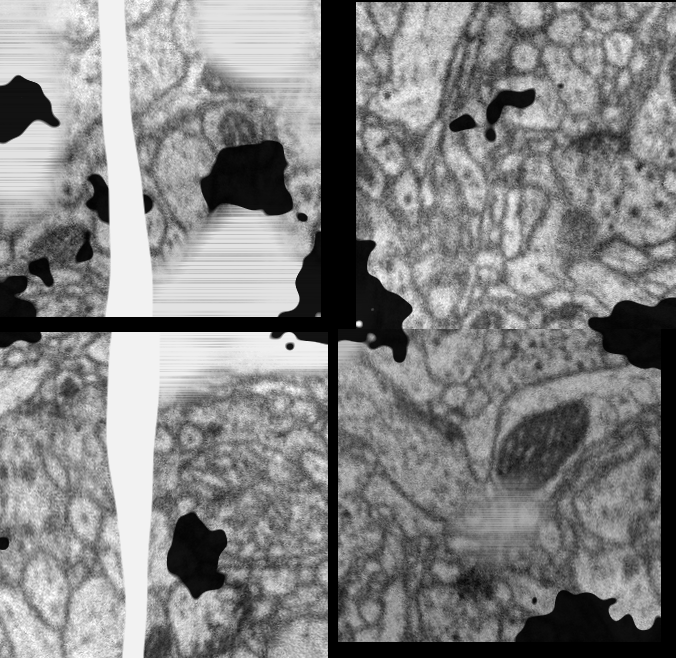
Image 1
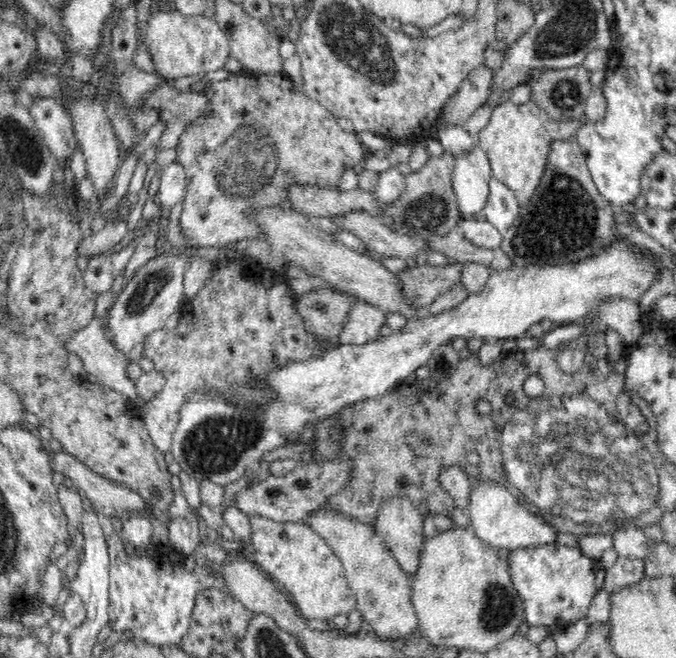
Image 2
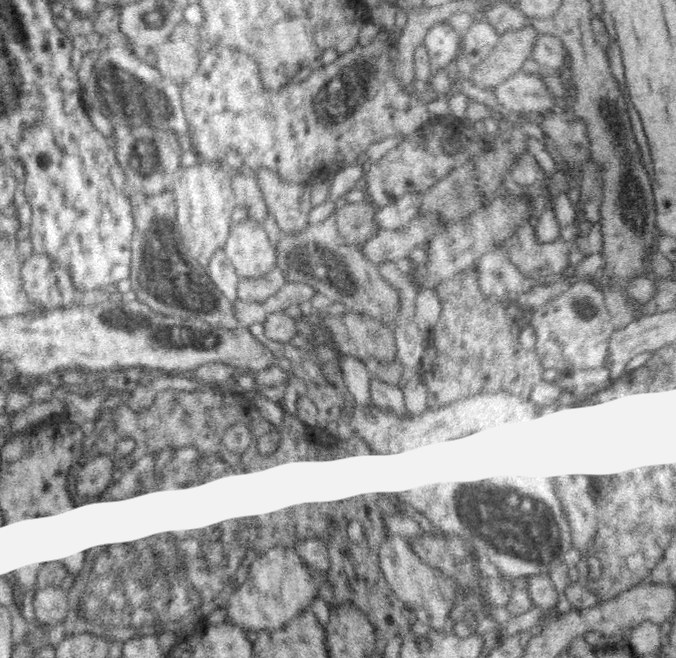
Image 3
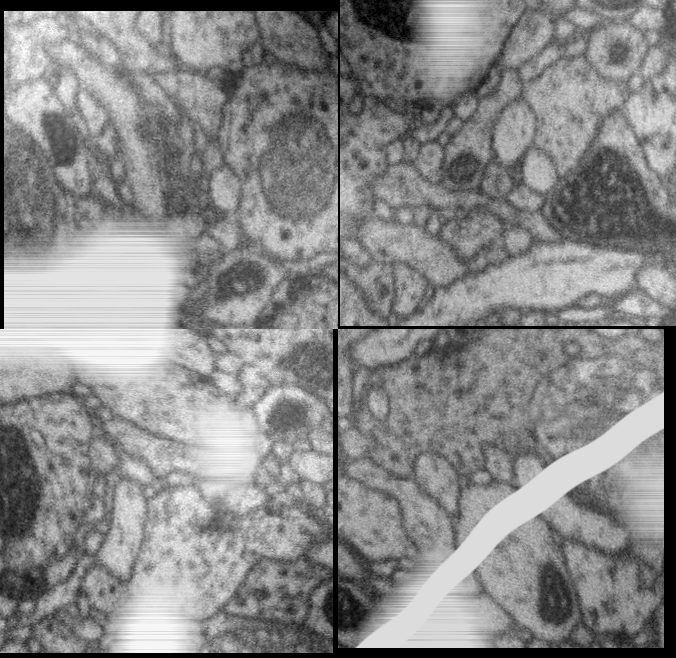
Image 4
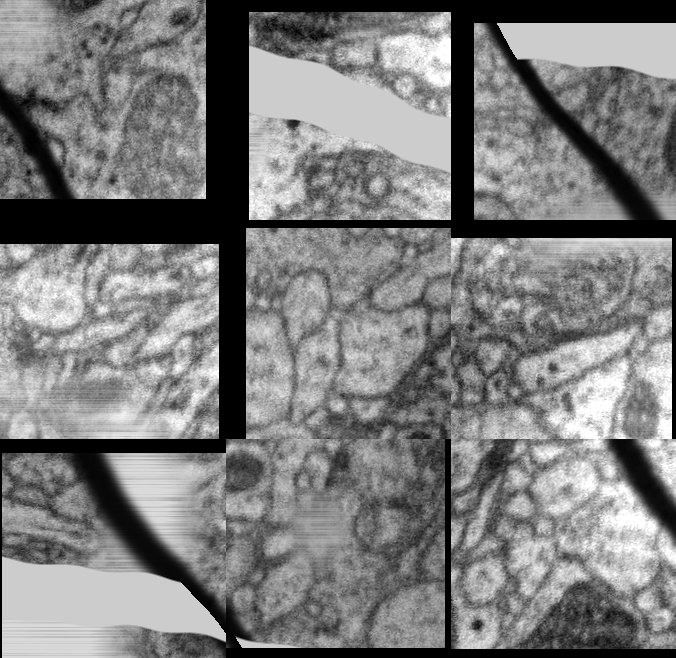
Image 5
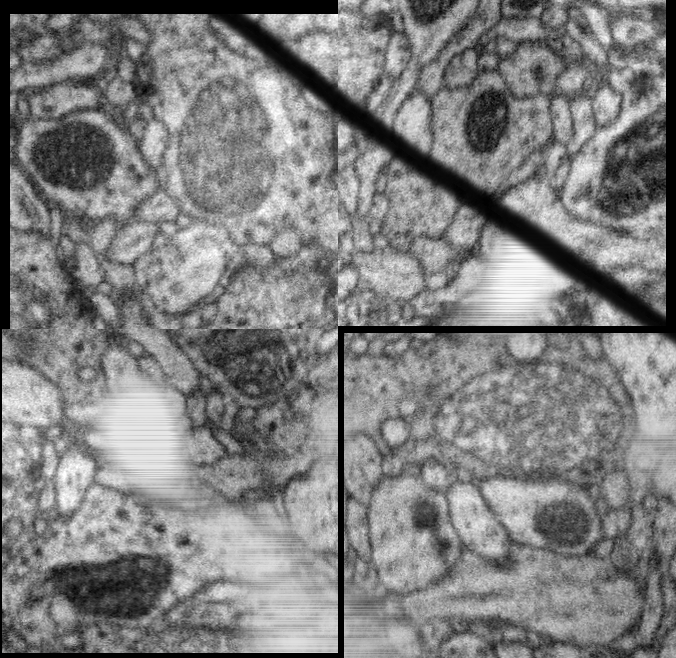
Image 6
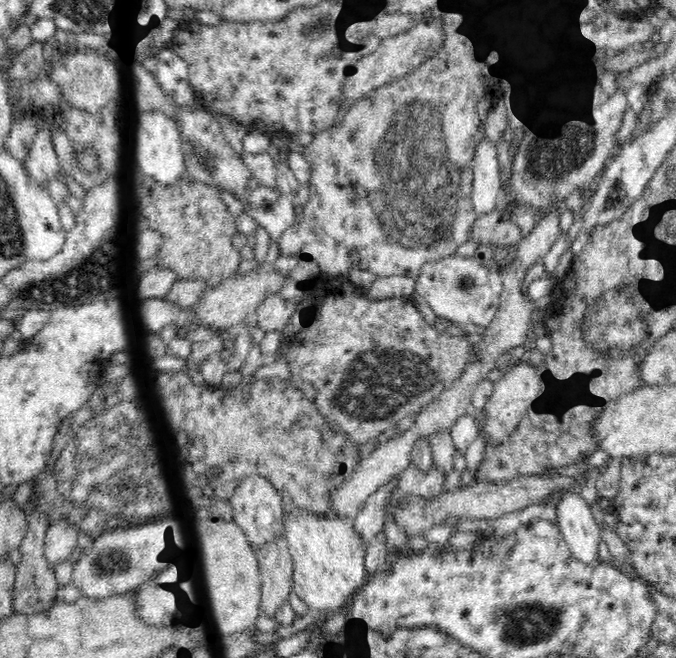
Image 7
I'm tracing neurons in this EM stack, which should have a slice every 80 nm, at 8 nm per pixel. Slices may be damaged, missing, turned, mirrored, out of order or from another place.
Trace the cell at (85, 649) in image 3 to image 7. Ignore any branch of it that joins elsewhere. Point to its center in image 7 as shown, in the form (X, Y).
(3, 531)

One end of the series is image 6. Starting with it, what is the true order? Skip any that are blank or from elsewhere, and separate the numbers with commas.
6, 7, 5, 4, 2, 1, 3

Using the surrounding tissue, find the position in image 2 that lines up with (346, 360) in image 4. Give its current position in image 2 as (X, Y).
(295, 387)

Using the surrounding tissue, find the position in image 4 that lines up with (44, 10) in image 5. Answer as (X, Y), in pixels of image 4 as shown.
(414, 21)

